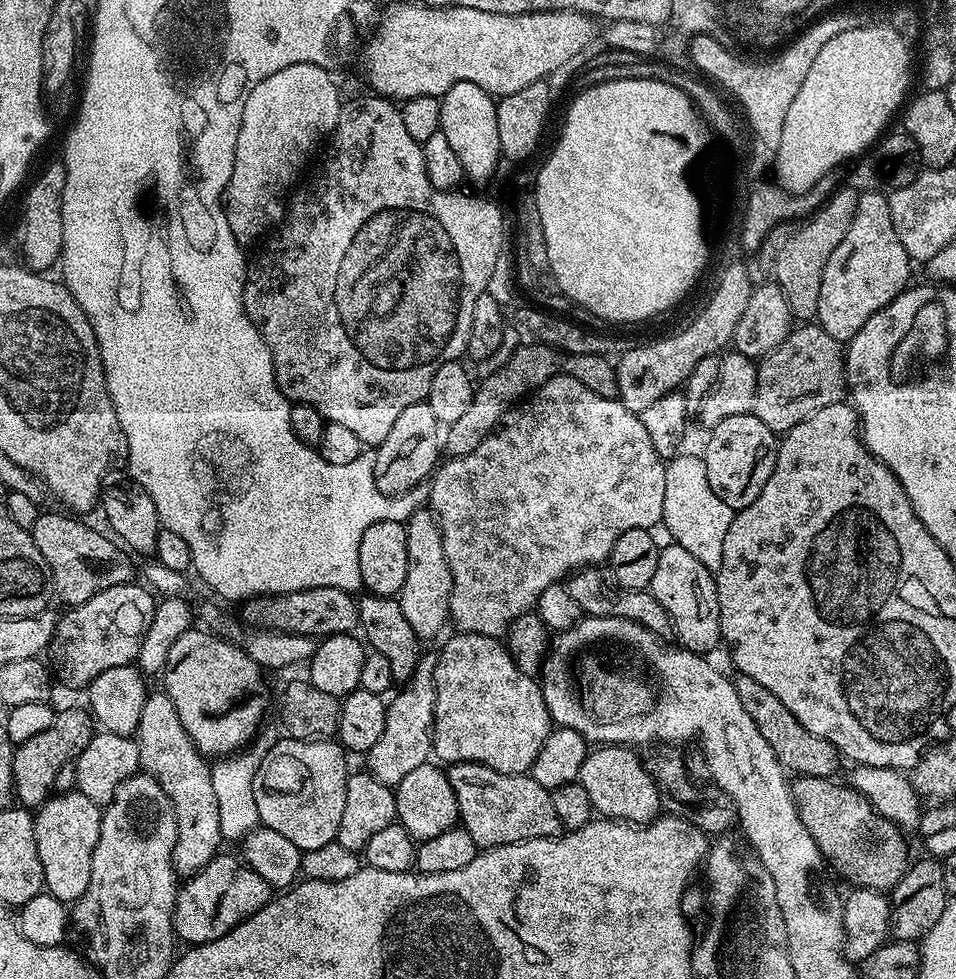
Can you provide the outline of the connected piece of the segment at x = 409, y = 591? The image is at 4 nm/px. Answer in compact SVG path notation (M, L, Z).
M427 507L417 508L406 522L406 582L398 599L406 622L414 629L421 642L432 640L449 623L450 594L452 593L452 571L446 562L446 550L442 550L442 530L436 515Z

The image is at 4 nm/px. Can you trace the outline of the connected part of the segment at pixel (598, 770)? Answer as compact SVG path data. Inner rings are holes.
M596 746L589 751L586 762L582 762L582 770L580 771L579 784L586 790L586 794L590 794L590 802L593 809L601 817L627 822L637 826L652 823L661 815L660 803L662 797L658 786L654 782L654 778L648 772L645 761L639 760L635 756L633 749L628 746Z

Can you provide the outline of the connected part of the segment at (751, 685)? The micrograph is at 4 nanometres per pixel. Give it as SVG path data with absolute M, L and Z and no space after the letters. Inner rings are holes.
M737 675L734 683L746 714L754 718L758 734L766 738L770 750L774 750L774 758L778 758L784 769L796 776L835 777L835 772L842 765L842 757L833 744L826 742L826 738L818 738L818 734L810 734L810 730L806 730L802 722L798 722L798 718L794 718L794 714L790 714L790 710L786 710L786 706L782 706L782 702L778 702L778 698L770 694L770 690L766 690L766 686L758 686L754 678Z

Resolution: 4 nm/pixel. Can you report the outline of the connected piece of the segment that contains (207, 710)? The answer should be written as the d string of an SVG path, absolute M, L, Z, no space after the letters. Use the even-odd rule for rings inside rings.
M193 626L189 628L186 634L182 634L182 638L178 638L178 642L174 642L174 646L170 646L170 654L166 654L166 662L164 663L162 673L162 679L164 679L162 690L168 695L170 702L174 702L174 710L178 710L178 718L182 718L182 726L186 730L186 734L190 734L190 738L194 742L196 749L205 758L223 758L239 753L241 750L249 747L253 743L254 737L261 731L260 723L263 722L264 711L268 708L268 690L264 686L263 675L265 673L262 671L262 668L242 649L234 647L230 642L223 640L222 637L213 636L211 632Z

